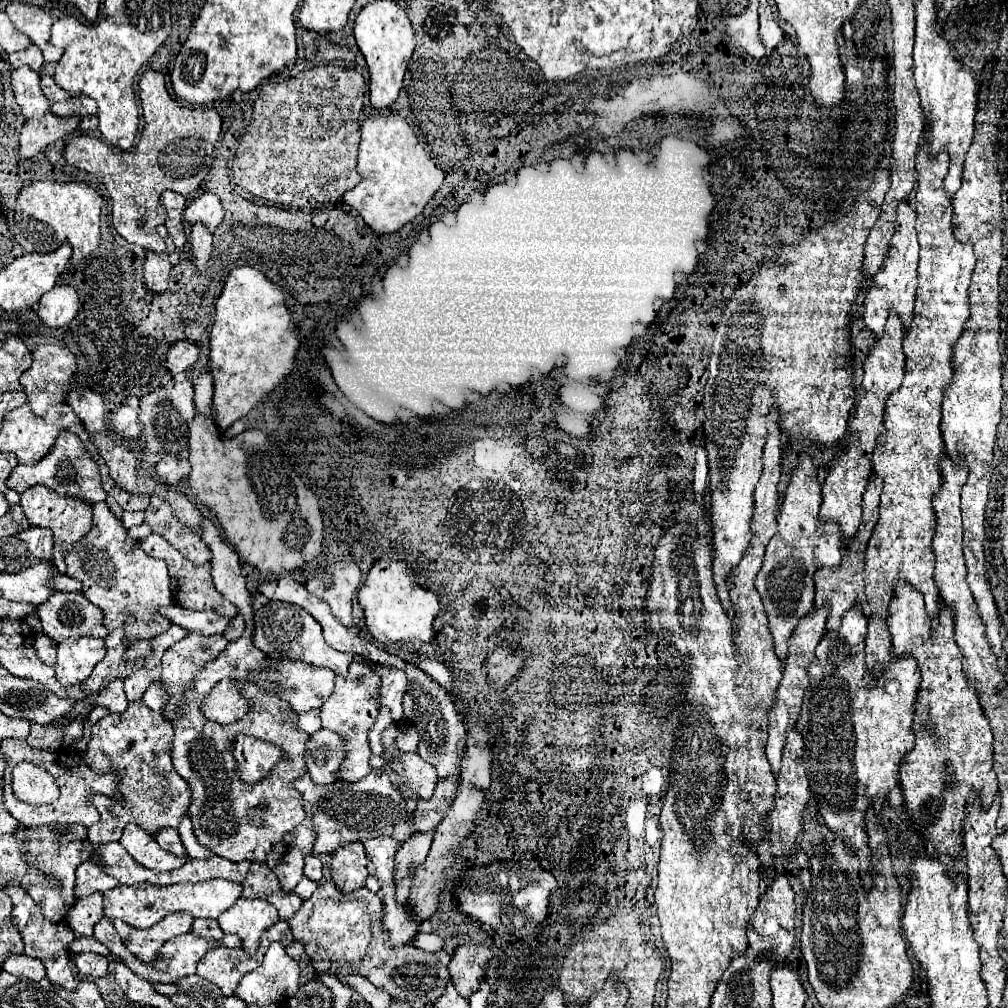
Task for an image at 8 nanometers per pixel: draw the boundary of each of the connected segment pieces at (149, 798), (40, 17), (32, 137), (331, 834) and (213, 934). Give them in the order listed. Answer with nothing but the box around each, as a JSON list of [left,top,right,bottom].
[[82,700,192,846],[6,4,62,62],[20,112,80,158],[296,770,416,854],[190,920,224,940]]

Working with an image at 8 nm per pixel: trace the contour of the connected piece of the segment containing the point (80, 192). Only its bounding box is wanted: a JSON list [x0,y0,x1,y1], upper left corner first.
[14,180,102,266]

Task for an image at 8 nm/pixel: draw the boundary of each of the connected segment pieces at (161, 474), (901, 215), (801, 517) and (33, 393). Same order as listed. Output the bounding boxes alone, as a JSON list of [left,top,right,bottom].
[[156,456,188,484],[862,200,918,338],[756,454,842,660],[20,346,76,416]]

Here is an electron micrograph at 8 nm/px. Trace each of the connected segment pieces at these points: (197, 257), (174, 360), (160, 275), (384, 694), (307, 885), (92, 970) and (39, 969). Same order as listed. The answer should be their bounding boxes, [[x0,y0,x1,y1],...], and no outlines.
[[190,224,212,272],[166,342,198,374],[144,246,172,294],[372,666,406,722],[294,878,316,900],[76,954,108,978],[2,954,46,982]]

